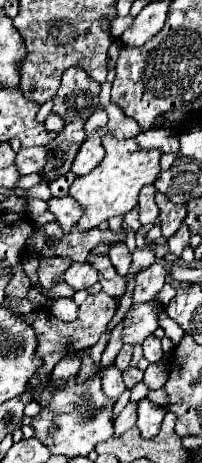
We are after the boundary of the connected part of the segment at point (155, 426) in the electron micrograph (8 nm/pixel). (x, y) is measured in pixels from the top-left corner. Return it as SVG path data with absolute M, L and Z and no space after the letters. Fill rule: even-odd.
M148 398L138 402L138 420L136 420L136 428L140 430L142 438L154 438L160 430L160 422L164 418L164 410L156 404L152 404Z

